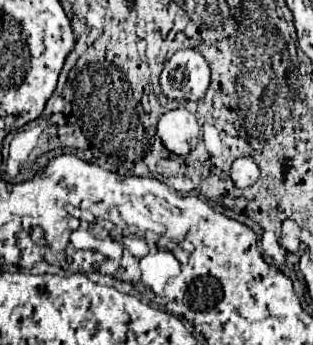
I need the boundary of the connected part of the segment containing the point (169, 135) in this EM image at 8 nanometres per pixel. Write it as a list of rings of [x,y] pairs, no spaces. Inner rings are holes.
[[[184,107],[168,111],[158,121],[158,135],[164,147],[176,155],[190,153],[198,143],[198,133],[200,125],[196,117]]]

